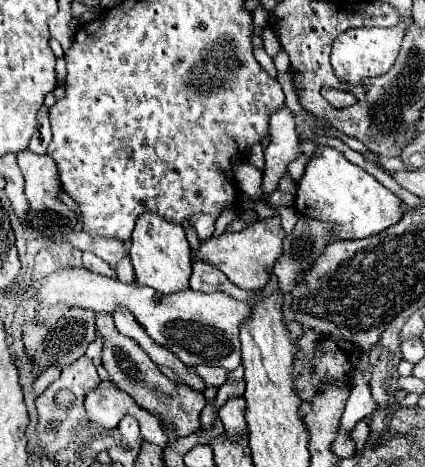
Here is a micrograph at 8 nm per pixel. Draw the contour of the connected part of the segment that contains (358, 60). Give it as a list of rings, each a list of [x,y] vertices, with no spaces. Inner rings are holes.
[[[403,20],[393,28],[351,28],[343,34],[339,34],[335,38],[333,52],[331,52],[331,64],[333,64],[335,74],[343,82],[349,82],[349,84],[359,84],[363,78],[385,74],[393,66],[393,62],[397,60],[401,40],[405,36],[407,26],[409,26],[409,20]]]

